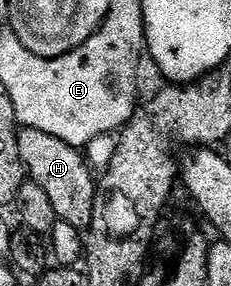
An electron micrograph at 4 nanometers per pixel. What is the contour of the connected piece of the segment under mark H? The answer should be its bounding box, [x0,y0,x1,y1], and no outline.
[18,128,98,230]

